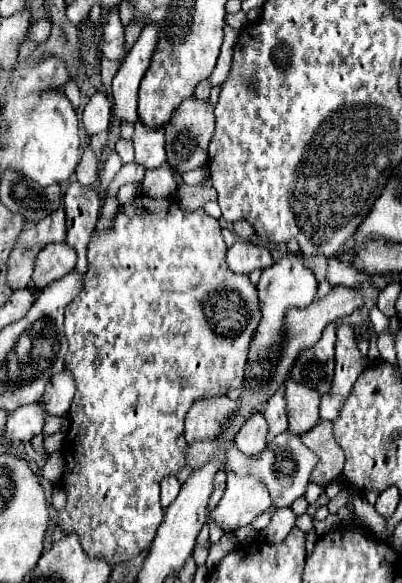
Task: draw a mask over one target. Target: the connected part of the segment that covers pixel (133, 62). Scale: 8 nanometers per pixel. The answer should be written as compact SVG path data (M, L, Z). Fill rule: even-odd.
M151 22L143 28L141 36L129 50L129 54L123 58L119 72L113 78L113 120L117 124L137 122L137 92L139 84L145 76L145 70L149 68L151 56L155 52L159 40L159 26Z

